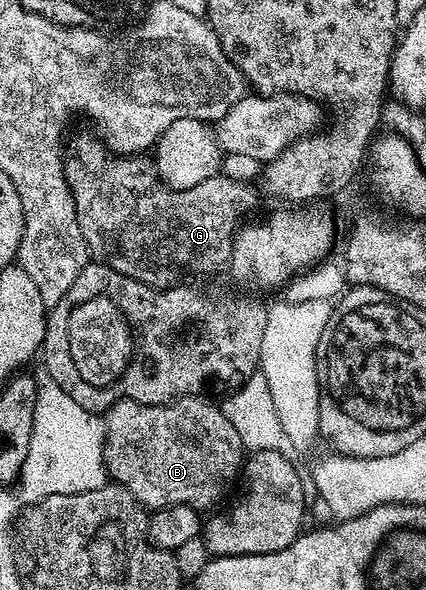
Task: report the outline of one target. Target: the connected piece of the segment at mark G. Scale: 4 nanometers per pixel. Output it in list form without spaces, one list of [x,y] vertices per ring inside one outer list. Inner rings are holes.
[[[93,132],[71,138],[63,150],[65,179],[73,197],[85,246],[96,261],[154,288],[168,288],[184,279],[181,278],[184,274],[213,274],[232,263],[233,239],[242,223],[250,217],[248,214],[257,206],[259,194],[254,187],[253,191],[237,178],[218,176],[212,179],[211,184],[172,190],[161,181],[152,157],[115,154]]]

